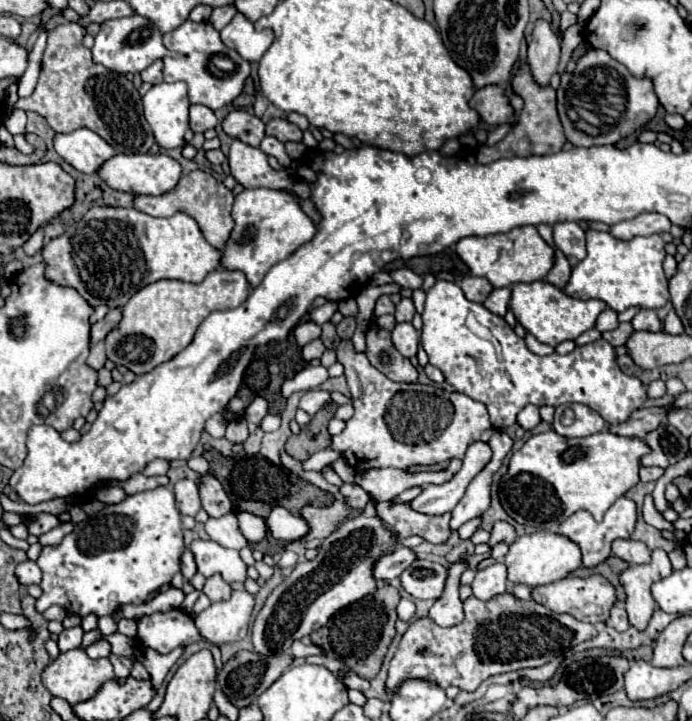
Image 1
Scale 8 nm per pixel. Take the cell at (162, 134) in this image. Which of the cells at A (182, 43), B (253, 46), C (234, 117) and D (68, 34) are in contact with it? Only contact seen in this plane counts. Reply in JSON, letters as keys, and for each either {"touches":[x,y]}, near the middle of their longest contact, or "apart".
{"A":{"touches":[187,87]},"B":"apart","C":"apart","D":{"touches":[146,120]}}

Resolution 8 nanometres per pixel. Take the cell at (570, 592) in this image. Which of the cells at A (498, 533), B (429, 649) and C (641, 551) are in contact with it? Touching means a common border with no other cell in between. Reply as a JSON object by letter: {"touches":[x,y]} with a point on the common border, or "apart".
{"A":"apart","B":{"touches":[563,613]},"C":"apart"}

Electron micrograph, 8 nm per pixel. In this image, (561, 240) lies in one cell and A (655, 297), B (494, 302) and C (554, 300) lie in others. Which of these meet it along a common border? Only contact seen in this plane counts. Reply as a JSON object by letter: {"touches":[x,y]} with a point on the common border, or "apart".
{"A":{"touches":[585,250]},"B":"apart","C":"apart"}

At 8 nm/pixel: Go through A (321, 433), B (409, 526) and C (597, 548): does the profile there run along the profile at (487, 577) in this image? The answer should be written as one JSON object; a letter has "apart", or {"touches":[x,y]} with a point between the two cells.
{"A":"apart","B":"apart","C":"apart"}

